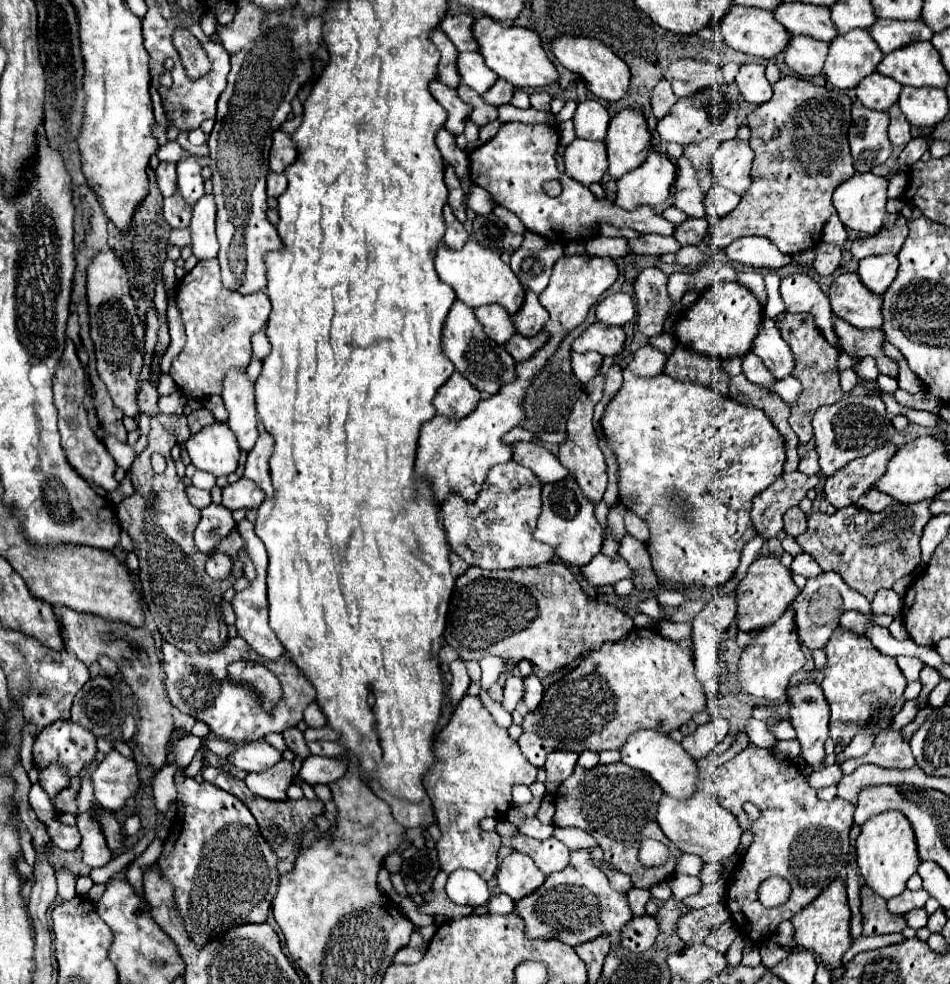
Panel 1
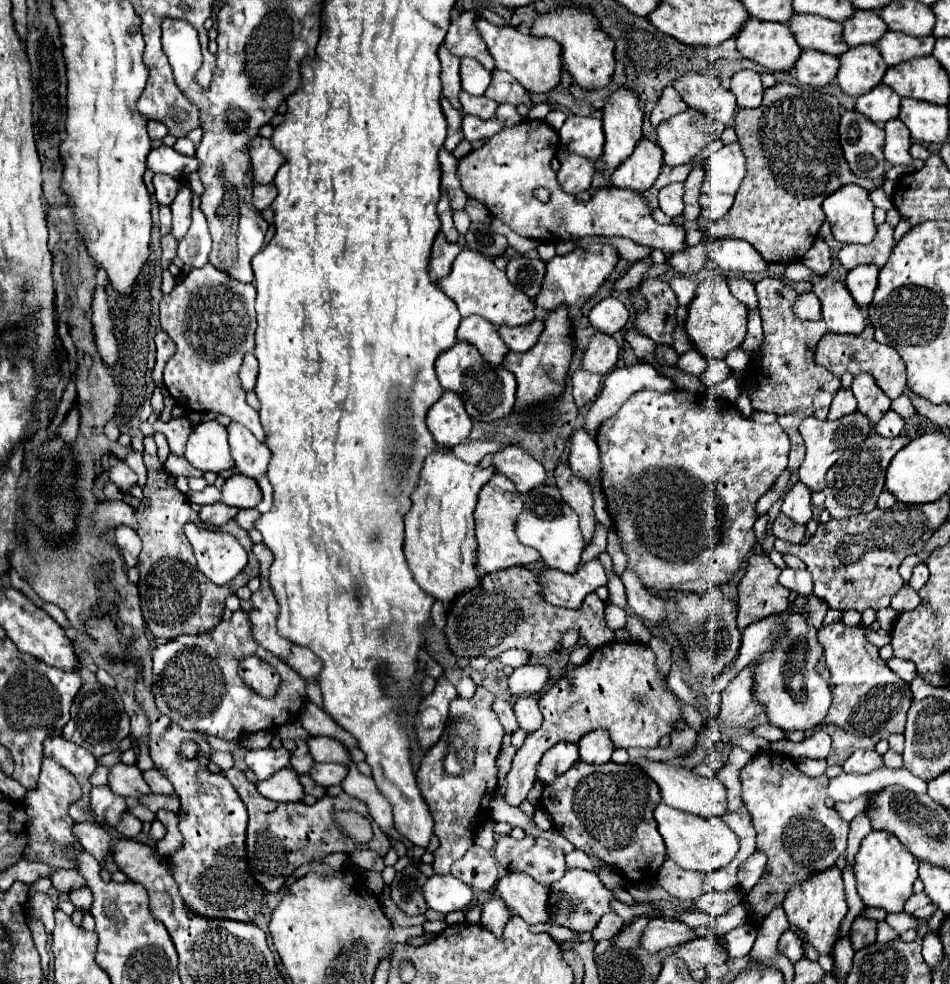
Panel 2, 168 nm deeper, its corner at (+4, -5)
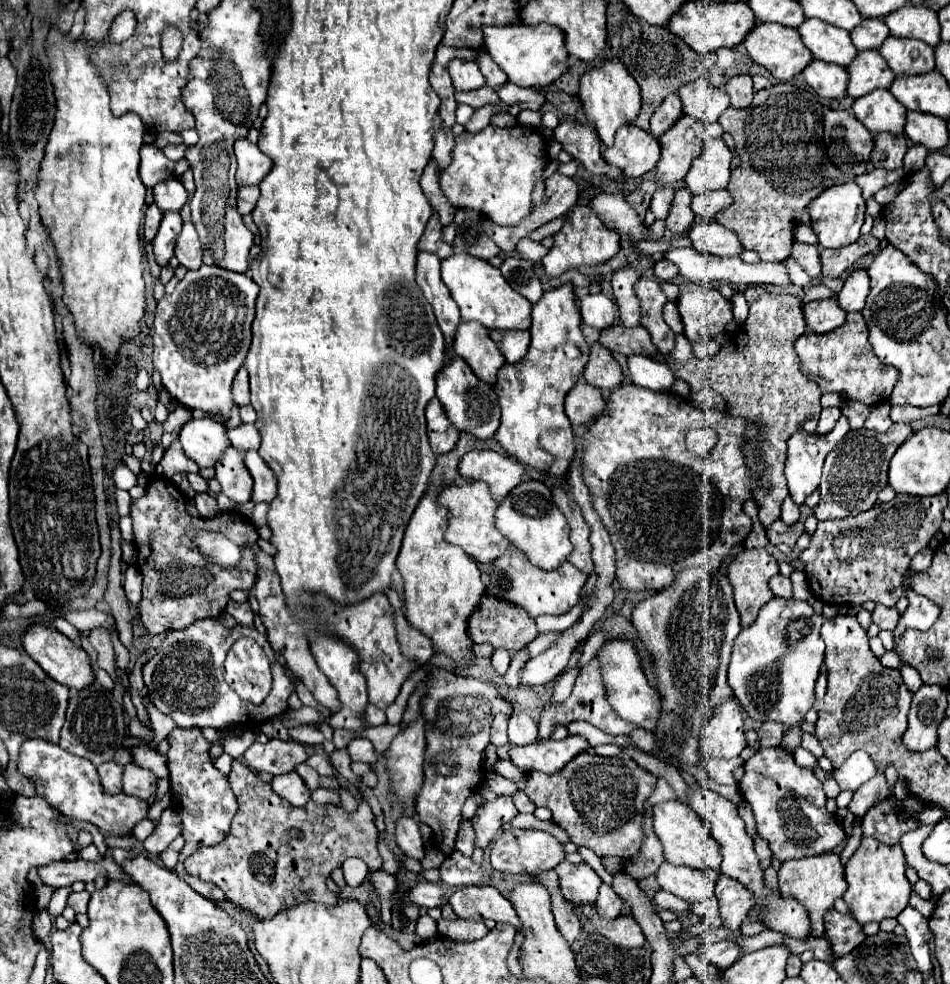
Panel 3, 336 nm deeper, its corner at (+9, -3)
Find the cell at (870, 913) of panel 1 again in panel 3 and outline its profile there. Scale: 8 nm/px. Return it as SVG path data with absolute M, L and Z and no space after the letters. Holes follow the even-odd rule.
M829 910L827 914L827 938L837 956L849 954L855 946L865 940L863 926L853 916L843 916L837 910Z

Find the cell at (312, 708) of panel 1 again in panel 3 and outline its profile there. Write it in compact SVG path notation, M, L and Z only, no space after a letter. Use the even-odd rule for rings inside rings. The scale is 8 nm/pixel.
M355 738L353 742L349 742L349 756L351 756L351 760L361 760L361 762L369 762L369 764L373 764L377 760L375 748L367 738Z

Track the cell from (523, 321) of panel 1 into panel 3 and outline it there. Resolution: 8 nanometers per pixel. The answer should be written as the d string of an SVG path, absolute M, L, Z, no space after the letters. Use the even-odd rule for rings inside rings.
M491 330L489 334L509 364L523 360L527 354L531 342L529 330Z

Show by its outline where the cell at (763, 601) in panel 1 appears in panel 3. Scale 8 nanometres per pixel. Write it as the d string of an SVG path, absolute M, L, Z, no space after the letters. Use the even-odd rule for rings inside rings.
M745 548L743 552L739 552L729 568L727 568L727 578L733 586L733 596L735 596L735 606L739 610L739 616L741 616L741 624L743 628L751 626L761 610L763 604L767 604L773 594L771 594L771 588L769 588L769 578L775 576L779 572L779 566L777 566L777 560L773 558L773 554L769 554L765 548Z

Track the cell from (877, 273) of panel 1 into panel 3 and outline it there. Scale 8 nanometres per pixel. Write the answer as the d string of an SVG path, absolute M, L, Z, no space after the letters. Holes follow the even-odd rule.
M853 270L847 276L843 290L839 292L839 306L845 312L859 312L865 306L867 294L869 294L869 274L867 274L867 270Z

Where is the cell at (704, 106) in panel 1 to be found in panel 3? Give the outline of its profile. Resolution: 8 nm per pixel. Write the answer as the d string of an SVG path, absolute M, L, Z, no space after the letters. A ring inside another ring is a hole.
M681 116L661 138L661 160L655 166L655 176L661 184L681 182L691 162L701 154L705 140L705 124L691 116Z

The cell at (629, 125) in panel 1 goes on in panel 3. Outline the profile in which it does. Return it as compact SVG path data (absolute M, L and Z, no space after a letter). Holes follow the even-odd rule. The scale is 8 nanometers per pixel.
M603 62L599 68L585 72L581 76L579 86L581 86L579 98L583 102L583 110L589 118L589 124L599 132L601 142L607 148L611 148L613 140L615 140L615 132L621 126L631 124L639 114L641 98L639 98L639 86L637 86L635 78L631 78L631 74L627 74L627 68L621 62Z

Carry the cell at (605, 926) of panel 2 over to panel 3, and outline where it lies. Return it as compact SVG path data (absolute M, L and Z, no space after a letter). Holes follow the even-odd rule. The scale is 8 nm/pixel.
M607 884L601 886L599 898L595 902L599 906L599 918L617 918L621 914L621 898L615 894L615 890Z

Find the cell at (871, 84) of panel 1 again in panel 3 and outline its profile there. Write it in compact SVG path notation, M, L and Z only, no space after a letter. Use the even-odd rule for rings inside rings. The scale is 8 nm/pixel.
M873 90L871 94L857 98L853 104L853 114L871 134L901 134L905 126L905 112L905 106L899 104L889 90Z

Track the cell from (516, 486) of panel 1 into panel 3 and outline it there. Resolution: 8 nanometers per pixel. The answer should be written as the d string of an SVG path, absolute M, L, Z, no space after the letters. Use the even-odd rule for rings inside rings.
M471 482L465 486L451 486L441 494L441 504L449 508L451 512L451 522L449 522L449 530L447 530L447 540L451 544L461 546L463 550L467 550L477 562L493 562L499 556L503 556L509 548L513 548L511 540L505 538L503 534L499 534L499 530L495 528L495 510L497 510L497 502L491 496L489 484L487 482Z

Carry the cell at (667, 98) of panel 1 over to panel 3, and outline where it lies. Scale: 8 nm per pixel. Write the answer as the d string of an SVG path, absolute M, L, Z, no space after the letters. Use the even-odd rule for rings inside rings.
M669 94L663 100L663 104L651 116L651 134L655 138L659 138L665 130L669 130L675 124L675 120L681 114L683 114L683 104L681 104L679 96L677 94Z

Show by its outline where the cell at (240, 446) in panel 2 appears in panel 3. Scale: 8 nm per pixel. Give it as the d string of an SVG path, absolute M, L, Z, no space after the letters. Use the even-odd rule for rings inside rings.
M247 450L243 462L255 480L253 502L271 502L271 498L275 498L277 494L277 482L275 474L271 474L271 468L263 462L257 450Z

